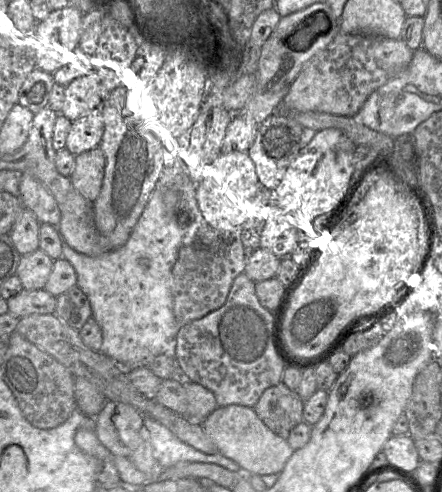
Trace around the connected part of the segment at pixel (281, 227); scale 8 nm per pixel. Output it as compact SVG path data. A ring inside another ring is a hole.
M272 203L261 232L260 246L277 257L283 257L294 251L297 239L297 219Z

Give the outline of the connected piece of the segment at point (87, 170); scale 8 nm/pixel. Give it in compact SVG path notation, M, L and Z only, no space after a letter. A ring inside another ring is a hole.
M100 144L76 156L75 169L70 176L81 193L100 193L105 182L107 161Z

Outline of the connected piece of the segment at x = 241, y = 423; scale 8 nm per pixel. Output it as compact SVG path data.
M218 406L202 422L202 426L217 447L218 453L236 462L240 471L246 474L280 474L294 452L287 439L272 432L251 407Z

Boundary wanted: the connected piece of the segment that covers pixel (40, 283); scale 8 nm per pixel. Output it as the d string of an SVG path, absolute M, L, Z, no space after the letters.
M37 249L21 256L16 274L23 289L43 289L52 272L55 260L44 250Z

